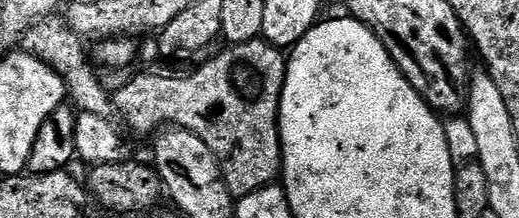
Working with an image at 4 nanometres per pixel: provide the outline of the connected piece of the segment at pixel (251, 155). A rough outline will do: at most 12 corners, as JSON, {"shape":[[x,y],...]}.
{"shape":[[234,44],[190,76],[137,76],[137,132],[194,132],[240,198],[282,175],[287,56]]}

